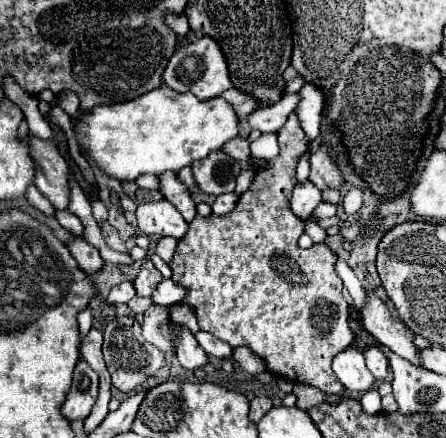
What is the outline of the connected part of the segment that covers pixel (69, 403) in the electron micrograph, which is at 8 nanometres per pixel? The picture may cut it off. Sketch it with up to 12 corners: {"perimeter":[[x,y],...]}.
{"perimeter":[[79,360],[61,414],[85,420],[97,400],[99,376]]}

